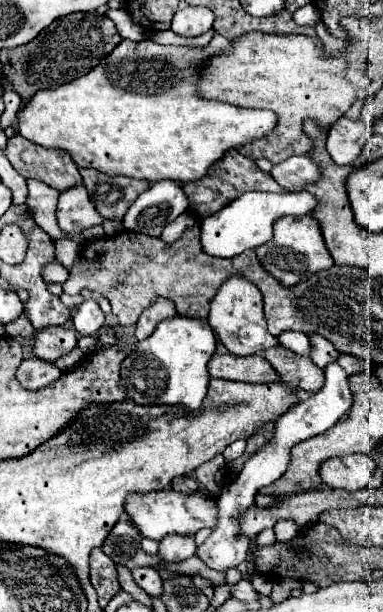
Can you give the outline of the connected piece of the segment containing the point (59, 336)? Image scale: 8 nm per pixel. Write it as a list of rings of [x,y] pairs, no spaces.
[[[48,326],[46,330],[36,332],[34,354],[46,362],[54,362],[56,358],[66,356],[78,344],[78,332],[74,328]]]

